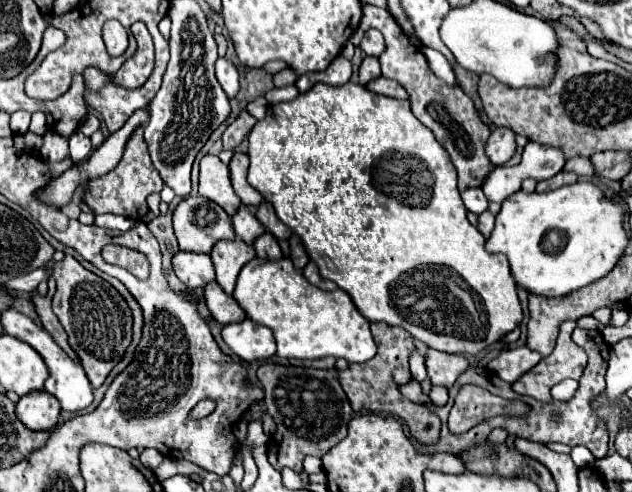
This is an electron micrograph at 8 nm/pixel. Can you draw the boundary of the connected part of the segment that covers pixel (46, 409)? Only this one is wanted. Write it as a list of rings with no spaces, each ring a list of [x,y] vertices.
[[[31,391],[17,401],[17,417],[33,431],[45,431],[59,423],[61,405],[47,391]]]

